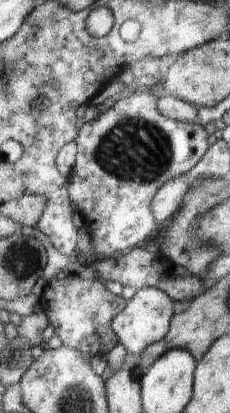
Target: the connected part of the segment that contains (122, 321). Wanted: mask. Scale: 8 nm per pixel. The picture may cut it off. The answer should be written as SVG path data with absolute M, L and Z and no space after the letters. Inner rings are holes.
M141 288L133 295L133 298L126 302L125 309L114 317L114 332L122 341L121 345L129 353L141 353L147 346L161 341L170 331L169 319L173 317L173 301L169 303L169 296L166 292L157 288Z

